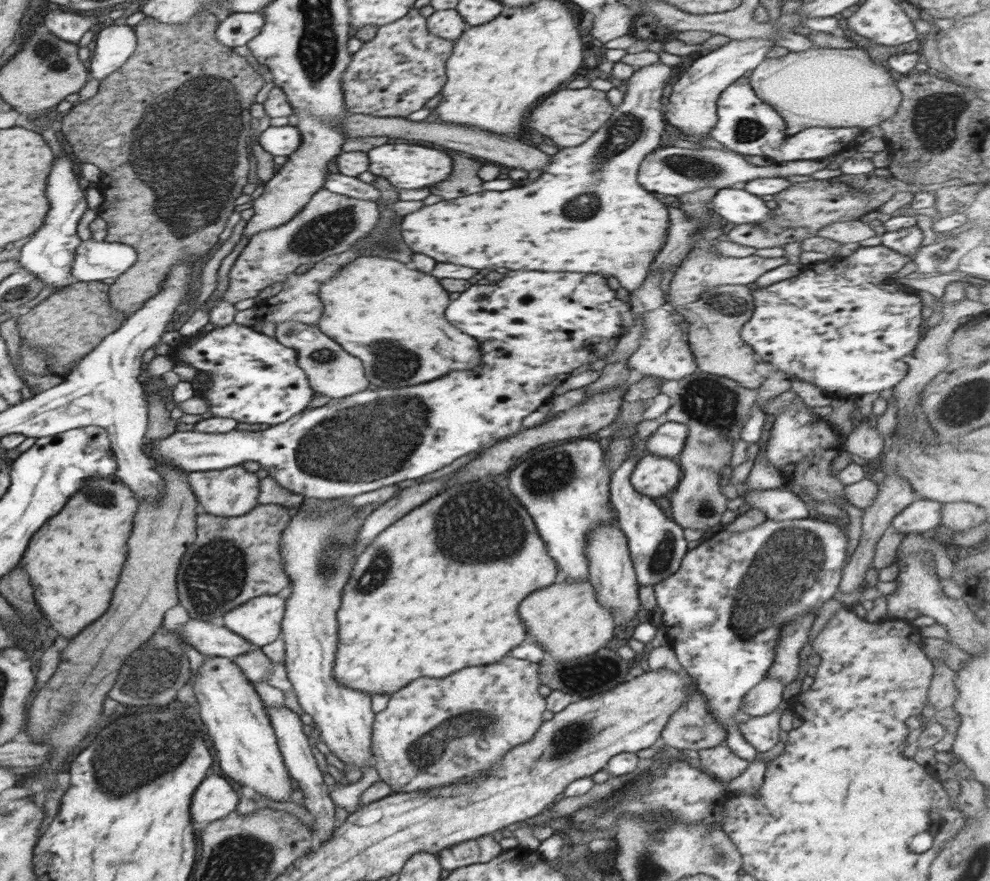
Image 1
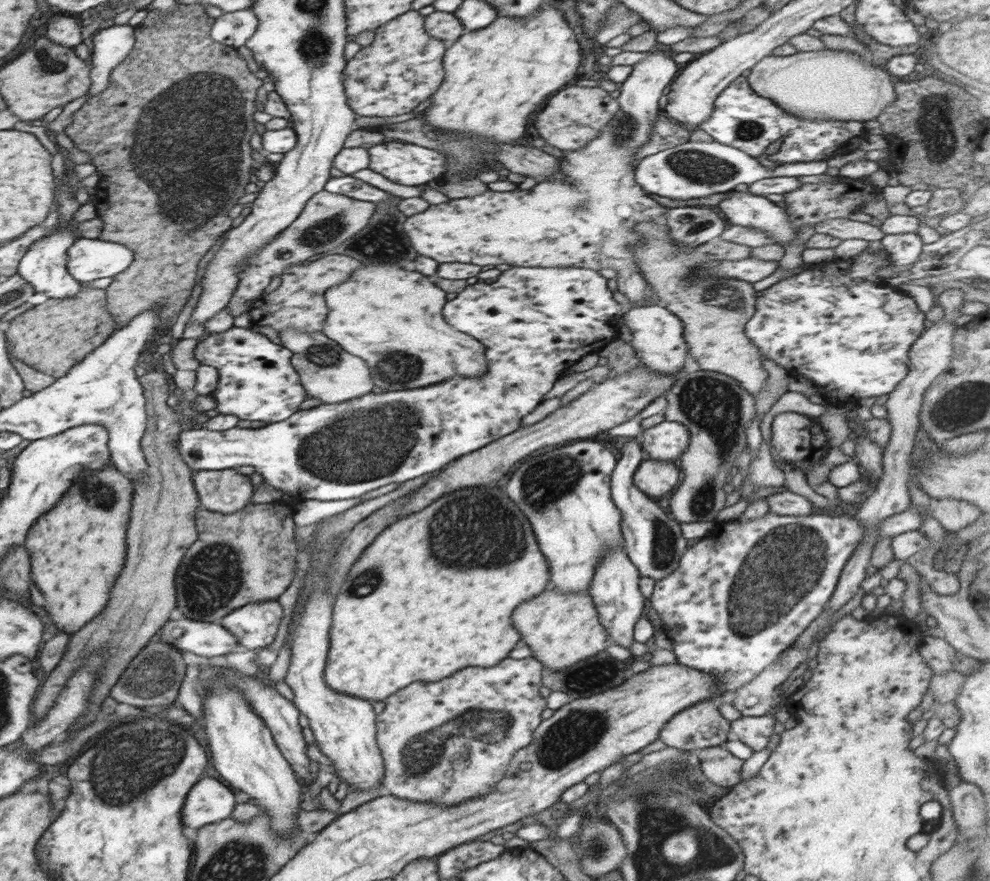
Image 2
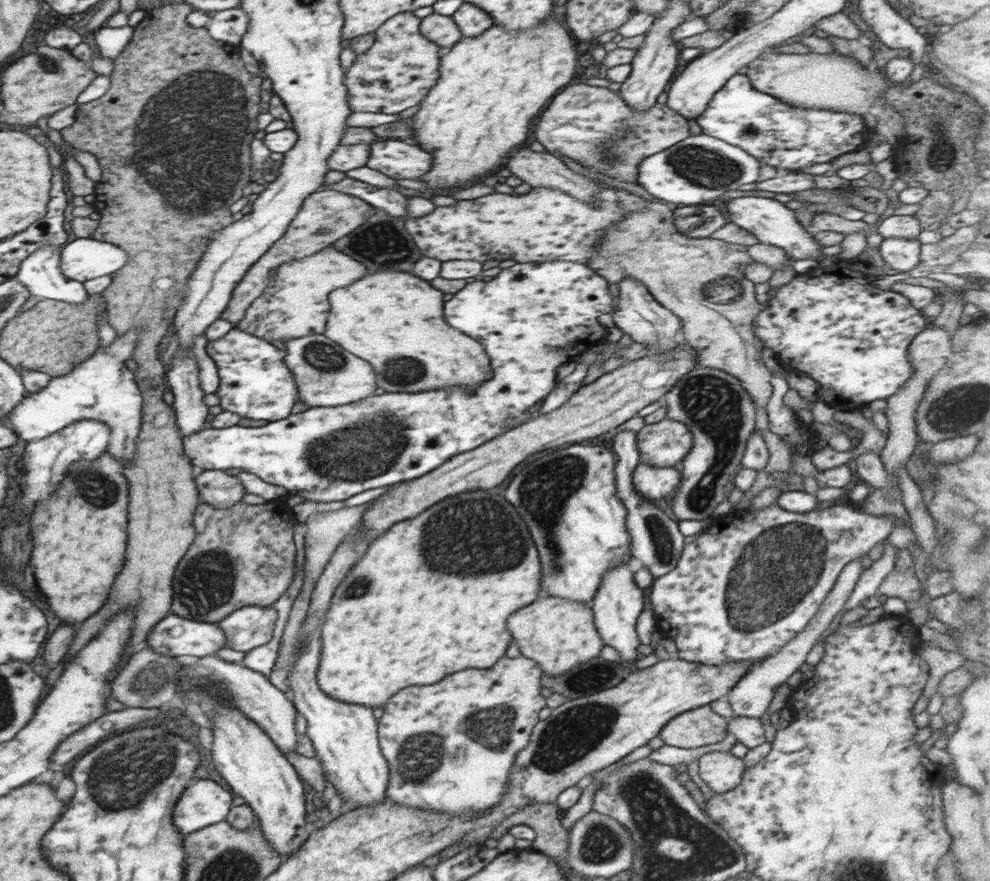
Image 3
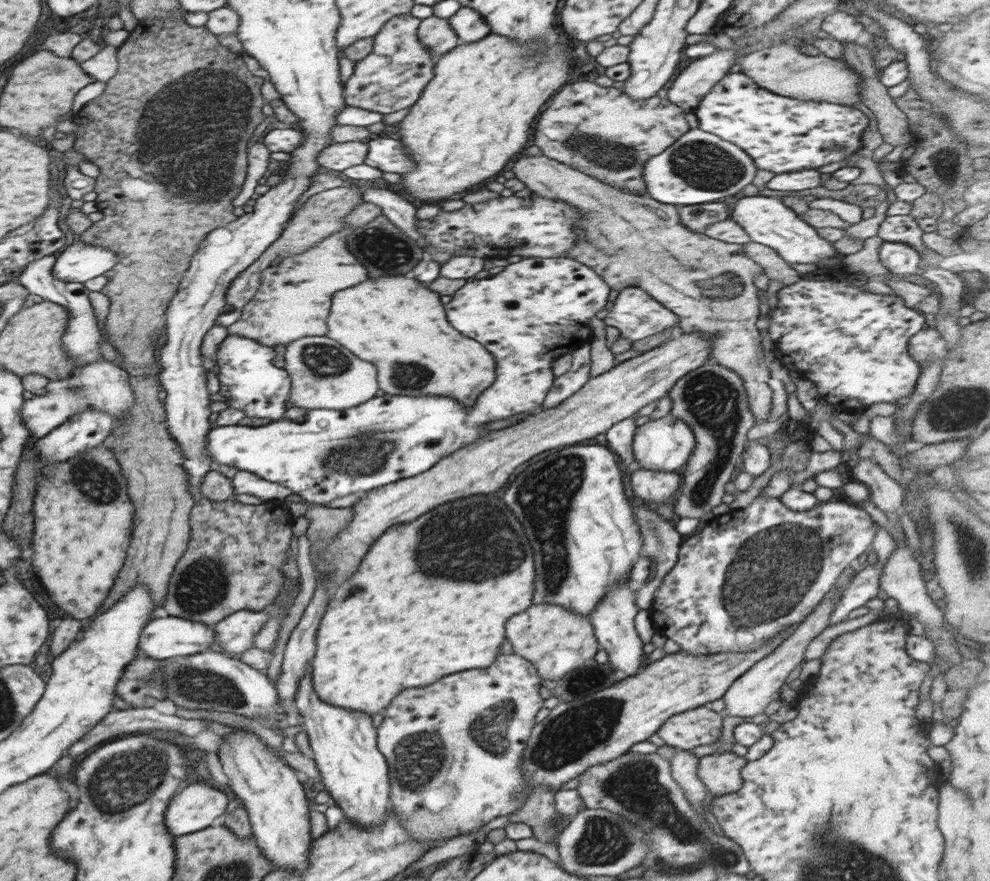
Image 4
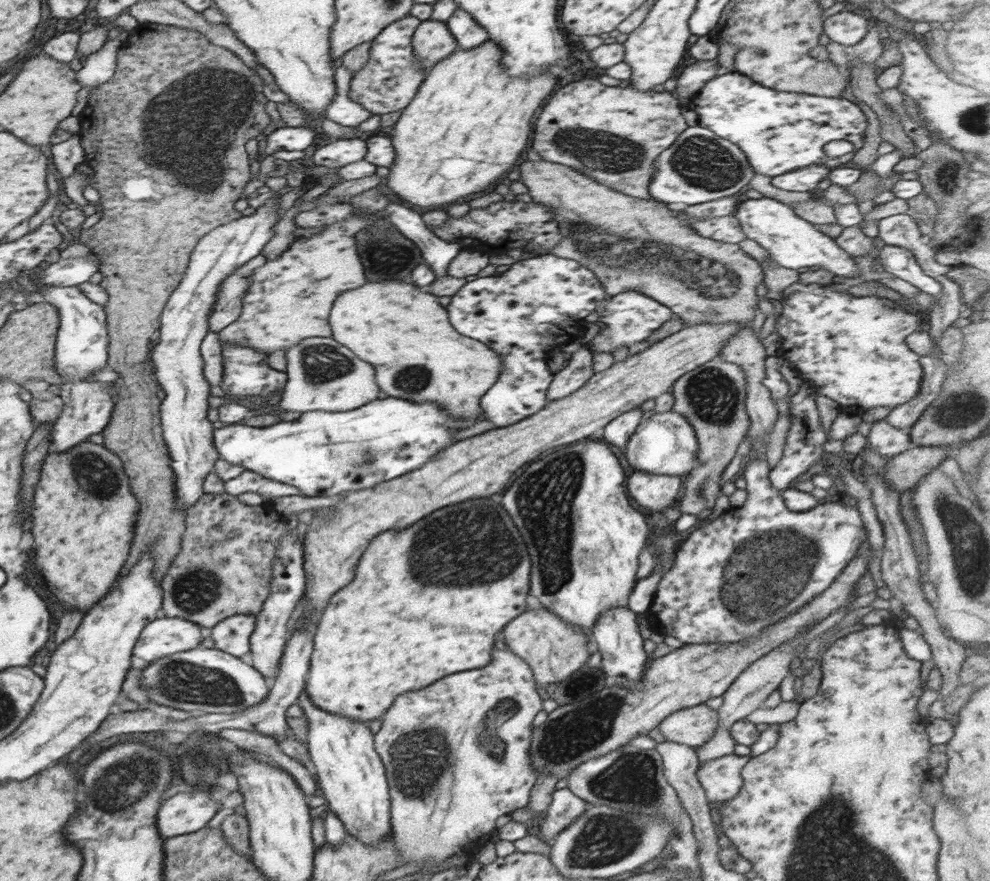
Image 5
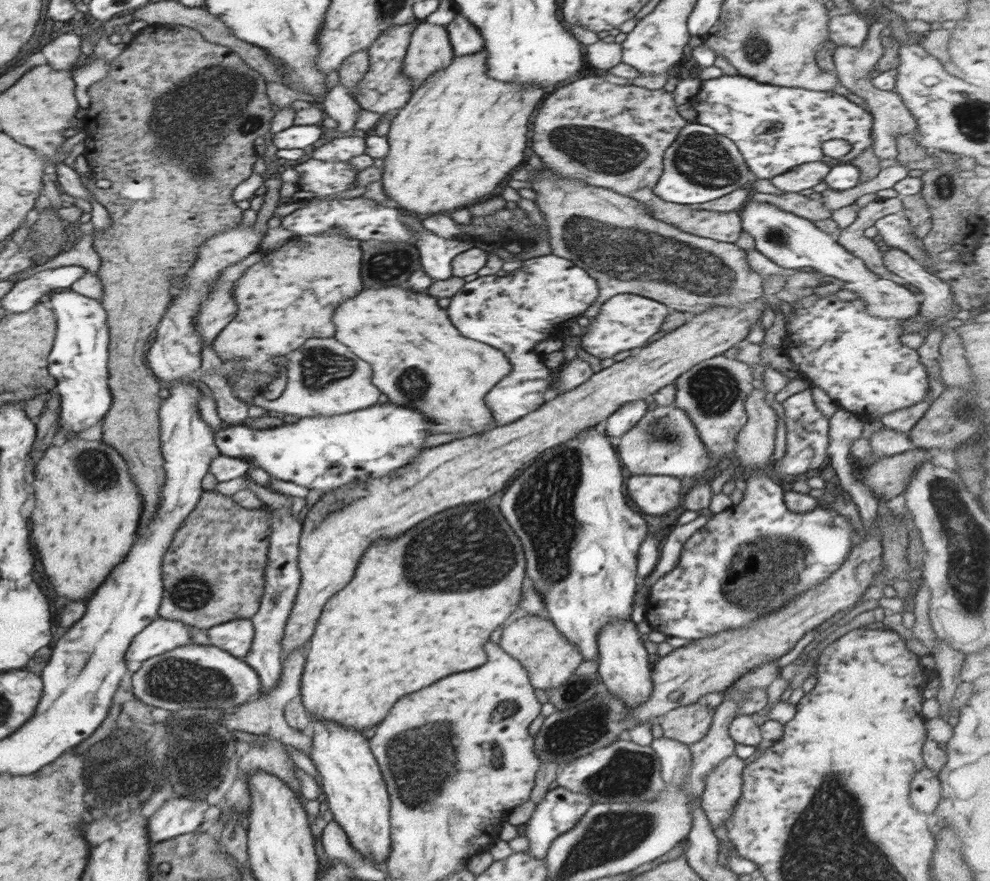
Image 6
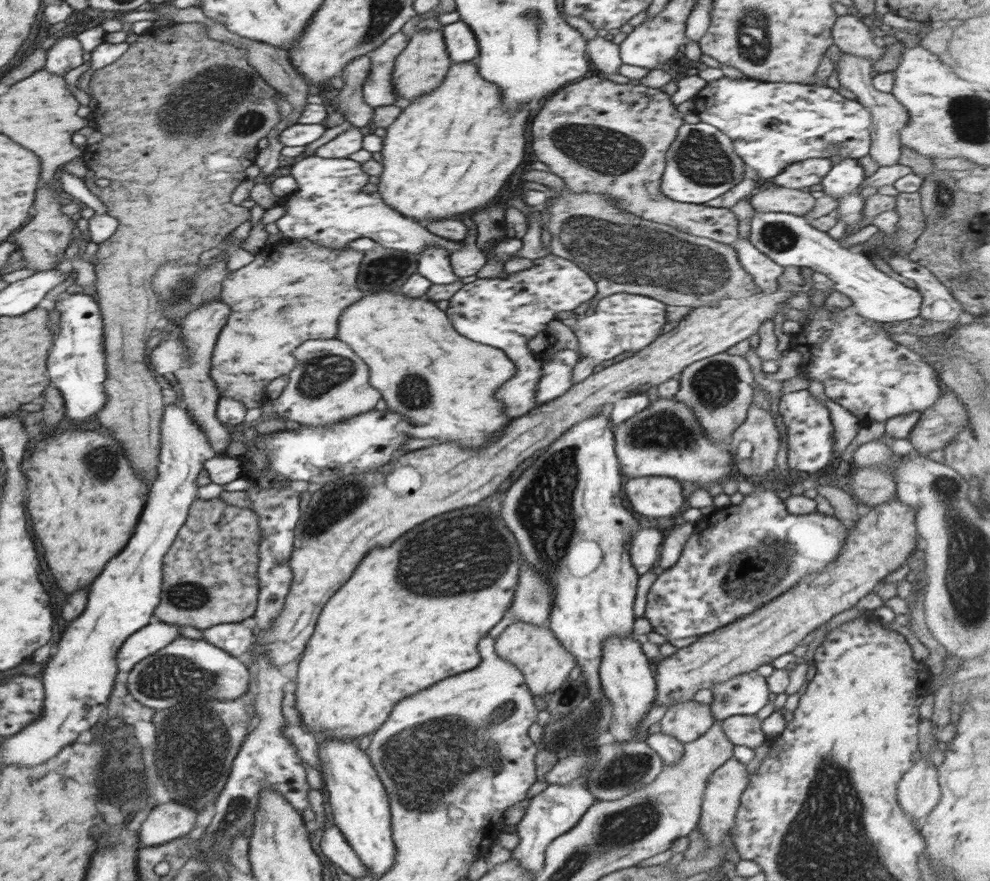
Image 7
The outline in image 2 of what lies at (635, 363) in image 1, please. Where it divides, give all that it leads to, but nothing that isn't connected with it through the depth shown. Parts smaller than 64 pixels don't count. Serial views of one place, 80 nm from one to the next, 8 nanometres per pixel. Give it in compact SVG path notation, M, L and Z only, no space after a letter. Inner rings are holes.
M657 44L657 48L650 50L648 56L633 66L630 76L619 84L621 93L617 101L619 109L626 114L626 118L616 118L610 126L616 128L612 132L616 140L600 140L600 135L593 138L585 147L573 151L563 151L560 158L560 174L564 178L552 182L540 182L530 190L512 190L512 192L484 192L474 198L460 198L450 200L446 204L430 205L428 210L410 216L404 222L404 232L412 242L412 247L418 255L430 256L436 262L464 262L476 266L498 266L498 264L512 264L512 266L528 267L577 267L600 272L612 270L615 272L618 290L630 300L632 308L626 313L624 324L633 332L631 344L636 348L636 356L641 366L660 374L675 374L686 366L688 356L687 342L683 338L683 323L674 313L664 305L649 304L645 300L648 284L643 274L634 262L632 247L639 242L639 235L634 232L638 223L658 221L668 212L668 208L660 206L652 200L635 179L635 153L649 140L655 120L659 115L660 96L666 86L672 84L672 78L678 72L678 66L672 59L674 55L667 46Z

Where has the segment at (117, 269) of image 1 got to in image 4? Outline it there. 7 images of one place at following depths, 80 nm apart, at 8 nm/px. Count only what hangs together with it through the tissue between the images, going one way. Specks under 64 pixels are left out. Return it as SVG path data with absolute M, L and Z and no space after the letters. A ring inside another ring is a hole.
M74 241L64 252L57 254L53 273L58 280L67 283L84 283L90 278L102 276L118 262L116 252L103 246Z

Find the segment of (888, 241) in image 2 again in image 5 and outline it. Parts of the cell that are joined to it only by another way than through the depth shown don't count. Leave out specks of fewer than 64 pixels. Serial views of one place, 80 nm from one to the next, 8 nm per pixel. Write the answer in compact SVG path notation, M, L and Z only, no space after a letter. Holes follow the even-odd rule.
M886 245L879 252L879 260L884 271L890 272L890 274L906 280L906 282L910 282L922 292L935 296L937 301L928 308L928 312L931 312L932 308L938 303L942 285L931 276L922 272L922 268L918 265L912 252L904 248L898 248L898 246Z

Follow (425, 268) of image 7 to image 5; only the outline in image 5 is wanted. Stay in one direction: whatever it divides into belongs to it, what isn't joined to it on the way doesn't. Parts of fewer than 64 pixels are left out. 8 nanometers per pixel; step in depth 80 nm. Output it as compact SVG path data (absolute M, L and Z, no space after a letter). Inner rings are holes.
M390 201L385 210L390 214L390 223L416 244L422 258L426 258L423 262L428 263L437 276L446 275L448 265L462 250L462 246L448 244L438 238L423 222L421 215L404 204Z

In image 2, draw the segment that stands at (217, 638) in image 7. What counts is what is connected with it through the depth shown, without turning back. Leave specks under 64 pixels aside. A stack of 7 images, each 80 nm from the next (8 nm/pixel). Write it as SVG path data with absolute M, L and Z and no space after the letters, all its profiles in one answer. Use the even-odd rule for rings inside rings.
M277 599L251 602L222 617L220 624L229 630L244 649L260 649L274 642L282 620L282 605Z

